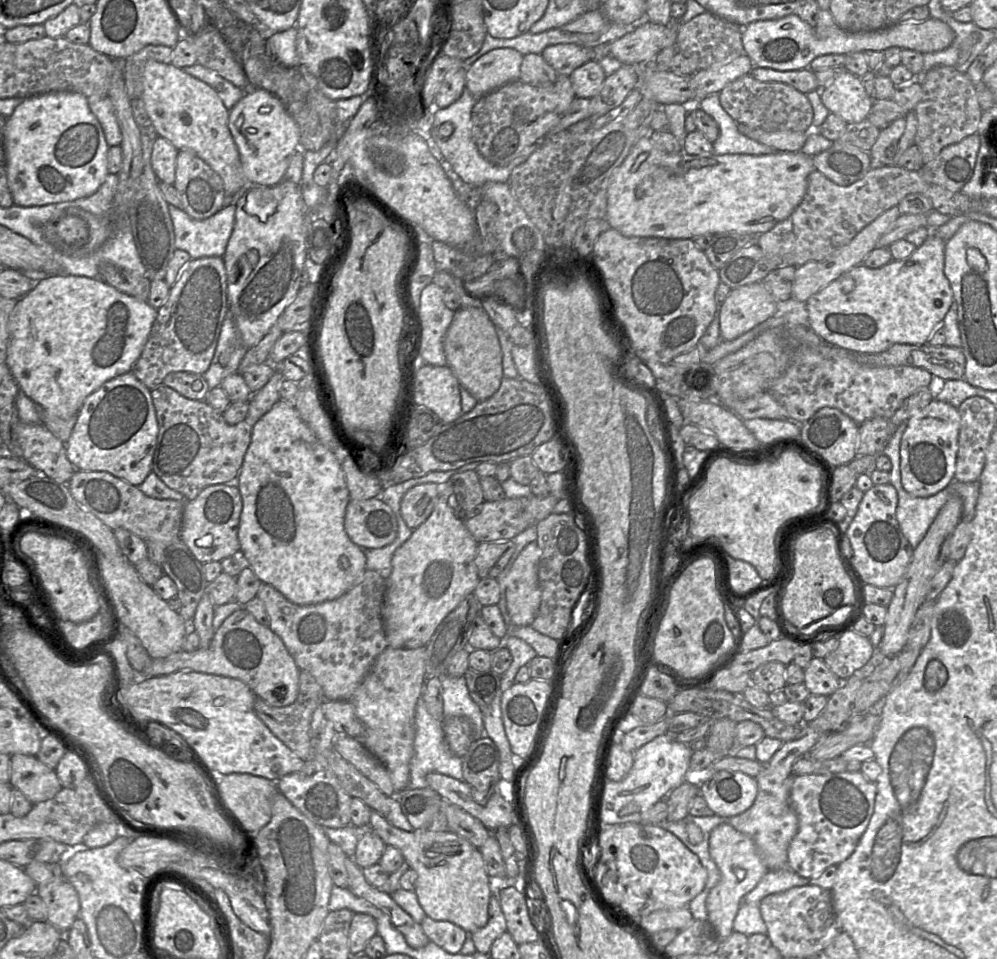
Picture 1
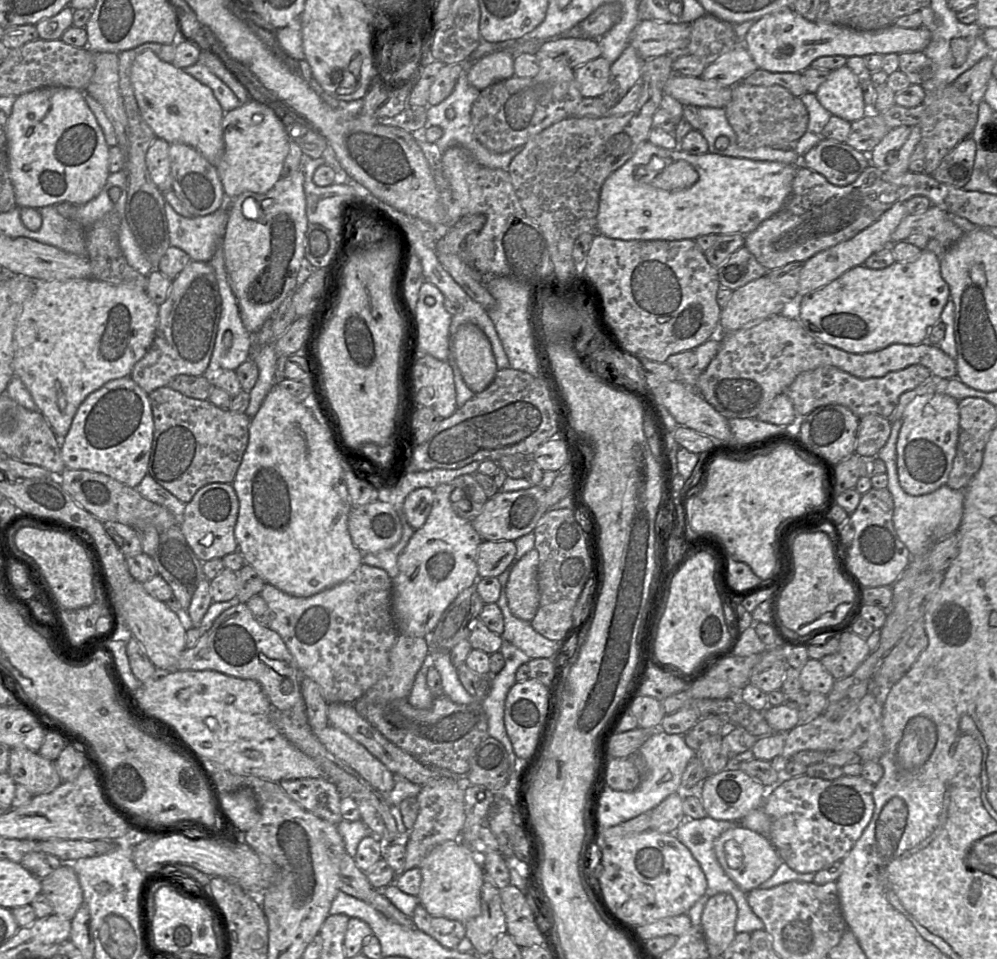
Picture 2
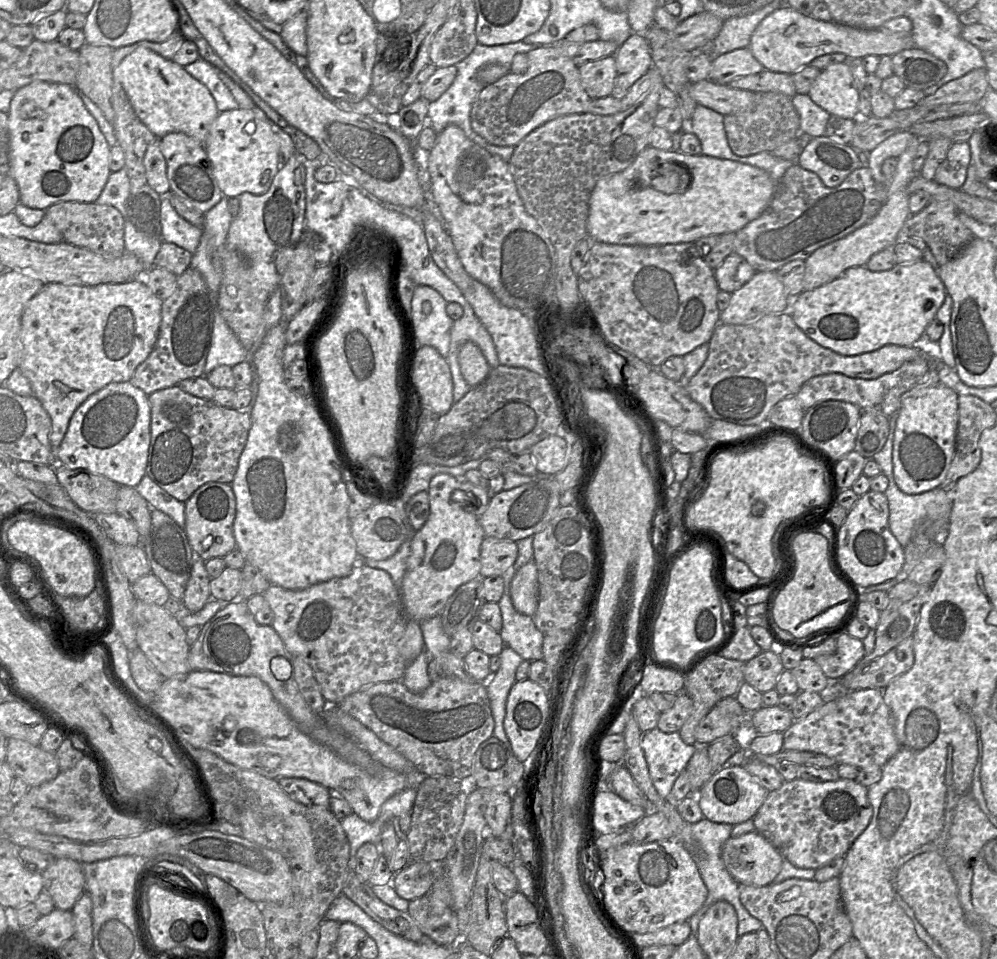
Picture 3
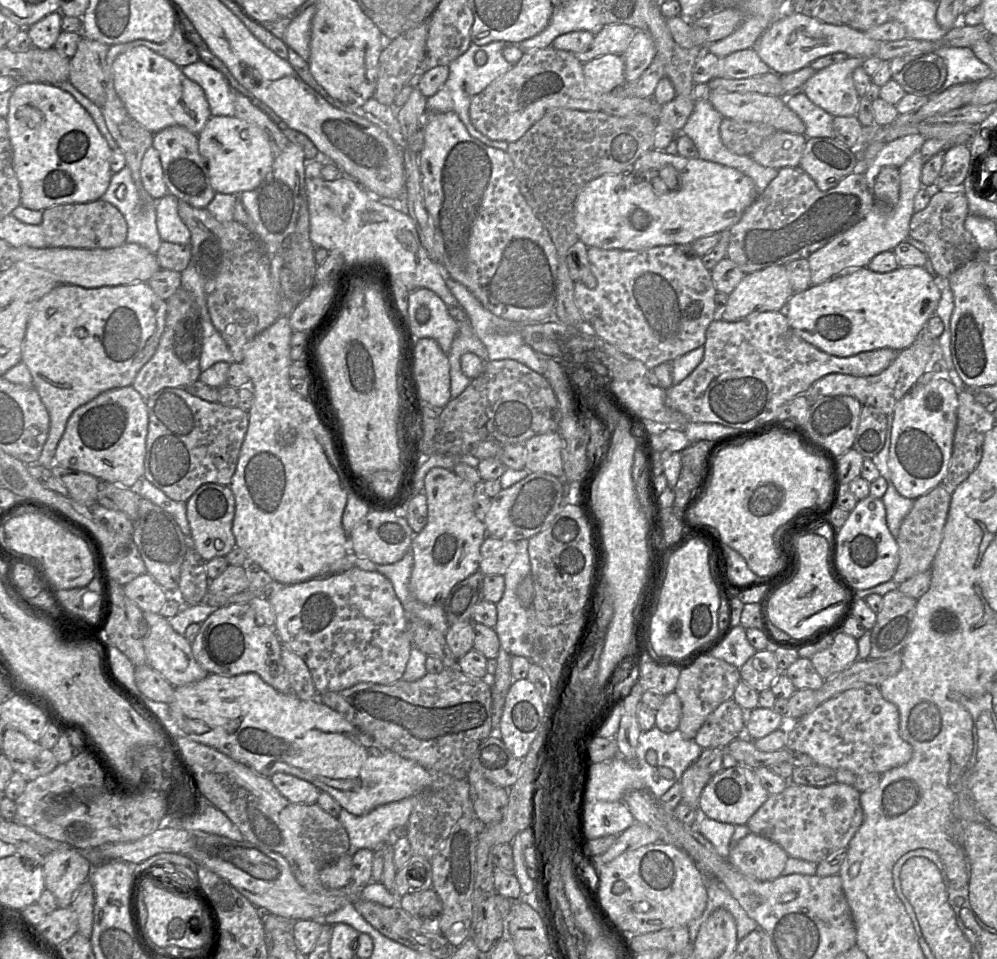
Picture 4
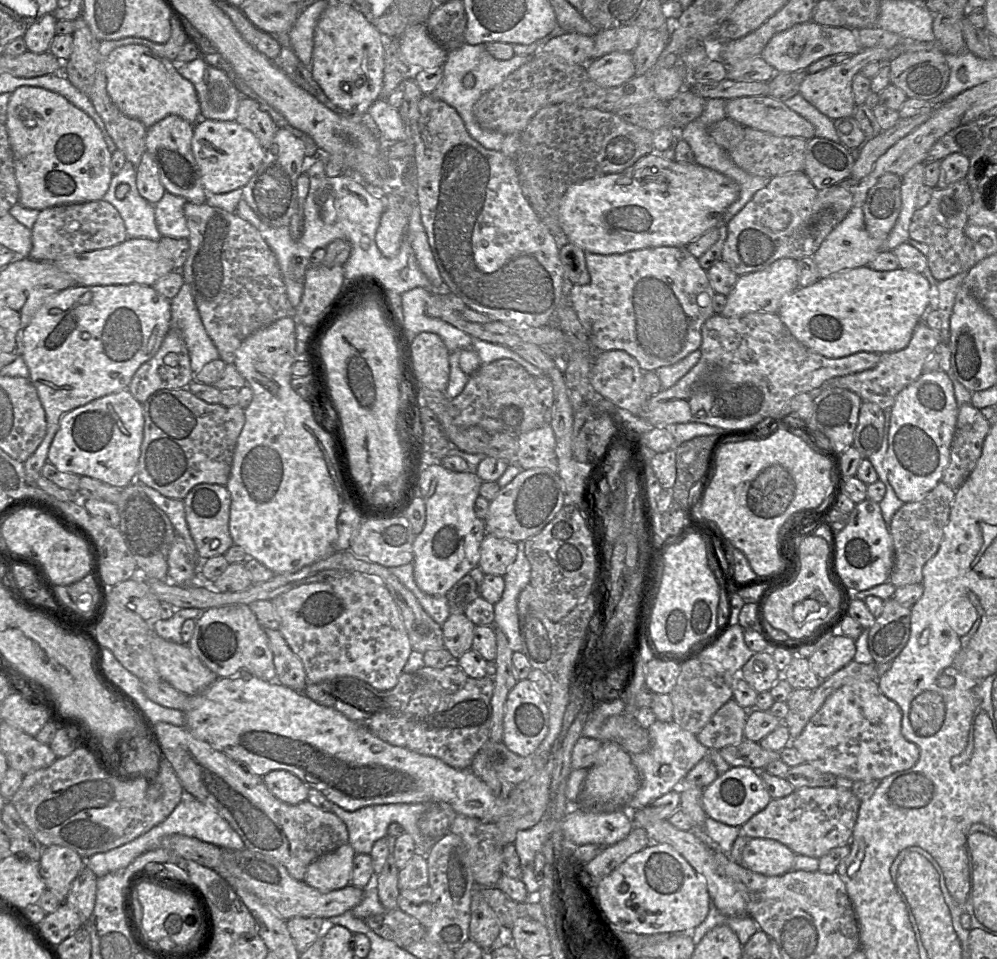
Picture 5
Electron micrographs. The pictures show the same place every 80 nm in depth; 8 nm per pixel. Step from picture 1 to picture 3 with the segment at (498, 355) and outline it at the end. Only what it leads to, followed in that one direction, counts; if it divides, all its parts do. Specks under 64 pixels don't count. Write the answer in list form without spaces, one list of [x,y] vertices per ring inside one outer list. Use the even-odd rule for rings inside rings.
[[[466,342],[461,346],[458,363],[460,372],[470,387],[484,382],[492,369],[479,347],[472,342]]]

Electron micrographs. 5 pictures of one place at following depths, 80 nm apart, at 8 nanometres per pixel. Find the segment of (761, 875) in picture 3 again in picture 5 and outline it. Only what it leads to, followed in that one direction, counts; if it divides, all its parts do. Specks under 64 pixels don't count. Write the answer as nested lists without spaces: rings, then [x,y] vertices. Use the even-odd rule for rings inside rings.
[[[764,838],[748,839],[741,864],[765,876],[780,876],[792,870],[795,853],[784,844]]]

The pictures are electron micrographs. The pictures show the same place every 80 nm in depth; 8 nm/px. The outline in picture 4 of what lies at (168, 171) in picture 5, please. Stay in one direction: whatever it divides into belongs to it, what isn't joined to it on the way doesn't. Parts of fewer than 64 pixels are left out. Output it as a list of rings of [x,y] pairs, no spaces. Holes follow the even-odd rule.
[[[170,126],[153,135],[152,147],[159,153],[168,194],[192,207],[206,208],[216,192],[210,183],[207,163],[199,153],[197,135],[182,126]]]

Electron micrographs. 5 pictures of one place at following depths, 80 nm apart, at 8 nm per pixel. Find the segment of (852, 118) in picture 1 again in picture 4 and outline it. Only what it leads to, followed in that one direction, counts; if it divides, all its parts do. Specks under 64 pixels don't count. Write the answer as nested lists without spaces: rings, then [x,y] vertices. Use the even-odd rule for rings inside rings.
[[[848,57],[816,71],[806,82],[803,93],[834,117],[855,116],[860,97],[854,86],[853,72],[865,59]]]

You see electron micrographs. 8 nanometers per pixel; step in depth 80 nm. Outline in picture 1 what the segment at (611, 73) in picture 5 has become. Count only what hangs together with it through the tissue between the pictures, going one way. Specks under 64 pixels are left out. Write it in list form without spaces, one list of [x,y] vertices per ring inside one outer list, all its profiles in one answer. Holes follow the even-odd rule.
[[[593,59],[576,68],[570,75],[576,97],[591,99],[602,89],[606,79],[600,63]]]

